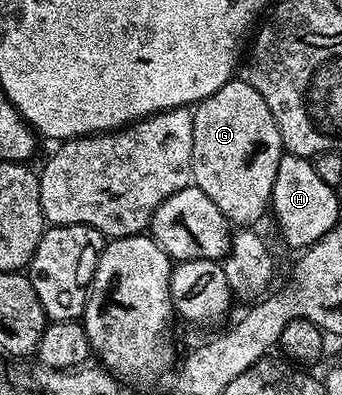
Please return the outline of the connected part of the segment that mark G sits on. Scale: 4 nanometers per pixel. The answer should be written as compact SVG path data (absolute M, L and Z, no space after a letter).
M235 78L224 86L220 86L220 90L216 90L216 94L212 94L208 98L204 98L199 104L193 105L192 111L194 121L192 122L192 170L190 174L193 187L204 190L204 194L208 194L208 198L212 198L212 202L216 202L216 206L220 206L220 214L224 214L231 225L257 225L257 220L265 212L267 215L272 186L276 182L276 166L280 166L280 158L284 154L280 130L276 126L276 118L272 118L272 110L268 110L268 102L264 102L264 98L260 98L260 90L256 90L245 78Z

